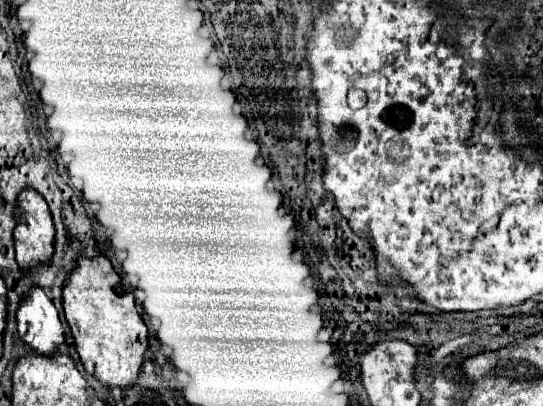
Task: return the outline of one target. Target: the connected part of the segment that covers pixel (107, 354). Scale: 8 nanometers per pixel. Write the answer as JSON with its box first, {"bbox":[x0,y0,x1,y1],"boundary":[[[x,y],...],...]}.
{"bbox":[62,252,148,388],"boundary":[[[96,252],[94,258],[78,256],[76,266],[62,286],[62,306],[86,372],[106,386],[128,388],[140,372],[142,356],[148,348],[148,330],[138,314],[134,296],[120,294],[120,282],[122,278],[102,252]]]}

